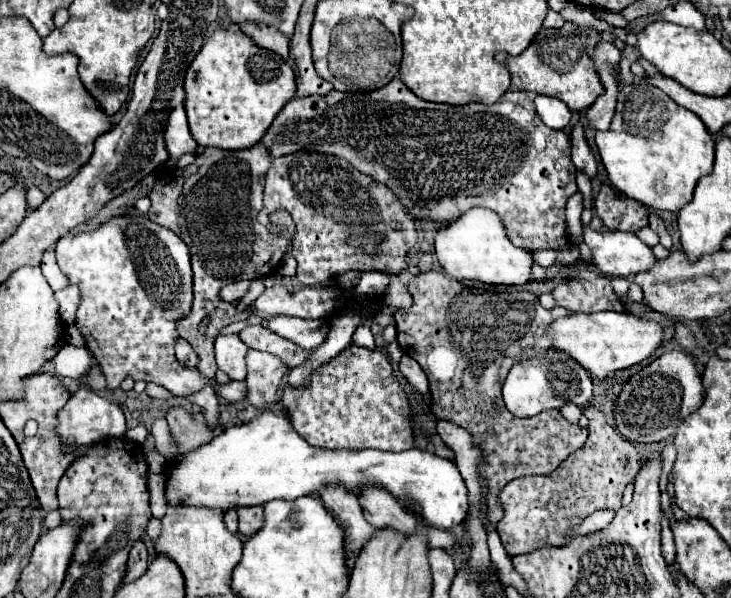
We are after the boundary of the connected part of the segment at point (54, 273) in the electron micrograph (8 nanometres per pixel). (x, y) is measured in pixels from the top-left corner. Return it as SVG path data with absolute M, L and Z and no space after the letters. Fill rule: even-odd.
M54 245L50 247L50 251L46 251L46 253L44 253L40 267L42 267L42 273L44 273L44 277L46 277L46 281L50 283L50 287L52 287L52 289L62 289L62 287L66 287L66 285L68 285L68 279L64 277L64 273L62 273L62 271L58 269L58 265L56 265Z

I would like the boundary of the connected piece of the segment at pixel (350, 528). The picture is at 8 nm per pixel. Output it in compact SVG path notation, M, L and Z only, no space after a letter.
M326 487L320 491L324 505L334 513L338 523L346 533L346 551L352 559L358 557L362 547L376 535L376 527L372 527L360 509L358 497L350 495L344 487Z

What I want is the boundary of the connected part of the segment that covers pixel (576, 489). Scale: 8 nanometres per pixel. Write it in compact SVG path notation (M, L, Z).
M588 409L588 439L586 443L568 455L550 475L544 477L518 477L500 491L500 503L504 517L498 521L496 531L510 557L530 553L546 543L566 545L566 533L578 525L586 515L598 509L618 509L622 505L622 493L628 483L640 471L640 455L622 439L604 419L598 409Z

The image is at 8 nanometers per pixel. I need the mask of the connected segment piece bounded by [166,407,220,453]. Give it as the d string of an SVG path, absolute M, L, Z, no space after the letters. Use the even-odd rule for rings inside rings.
M172 407L166 415L166 421L170 425L174 443L178 445L178 453L198 449L198 447L210 443L210 439L214 439L220 433L220 429L210 429L206 423L196 421L182 407Z

